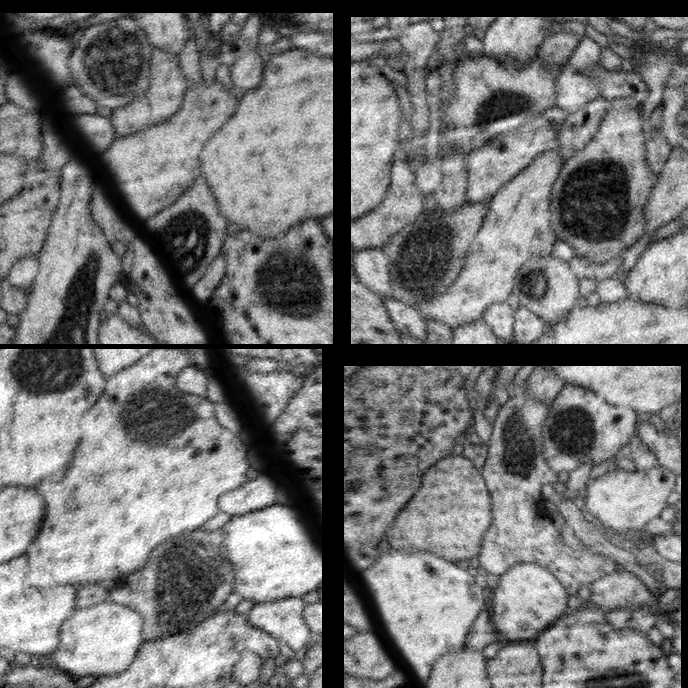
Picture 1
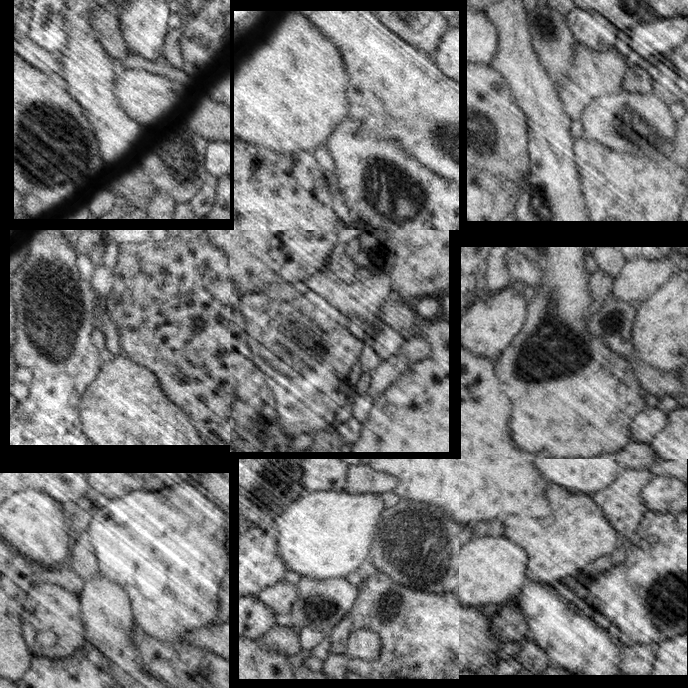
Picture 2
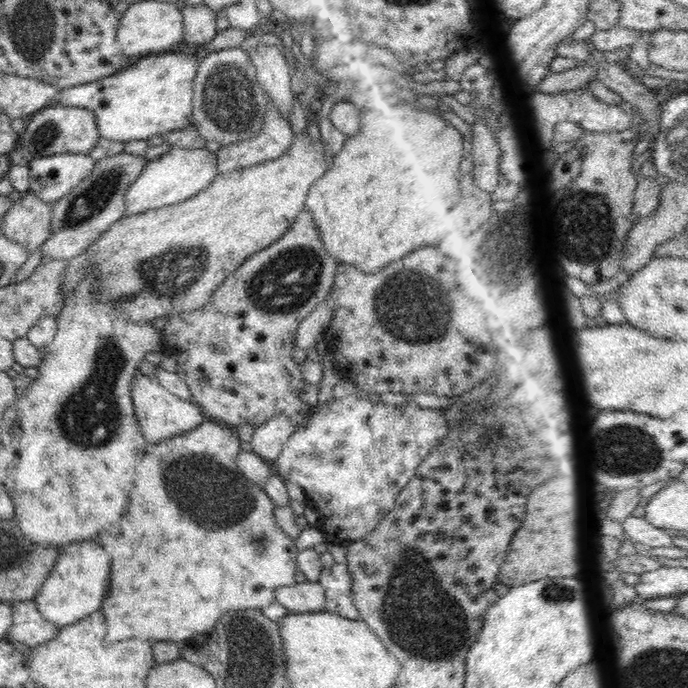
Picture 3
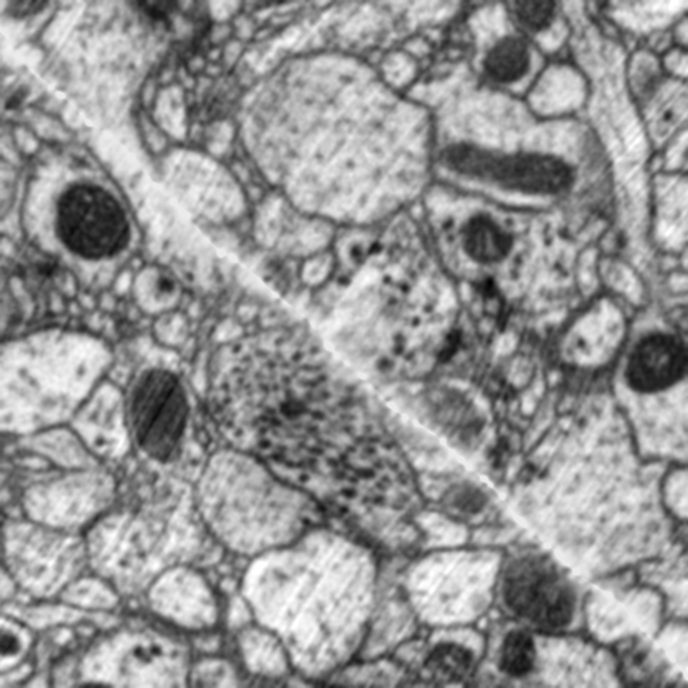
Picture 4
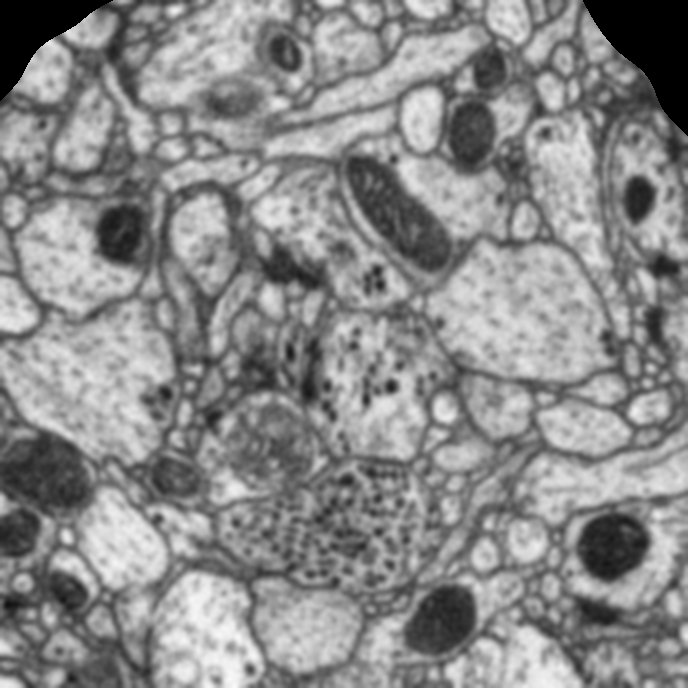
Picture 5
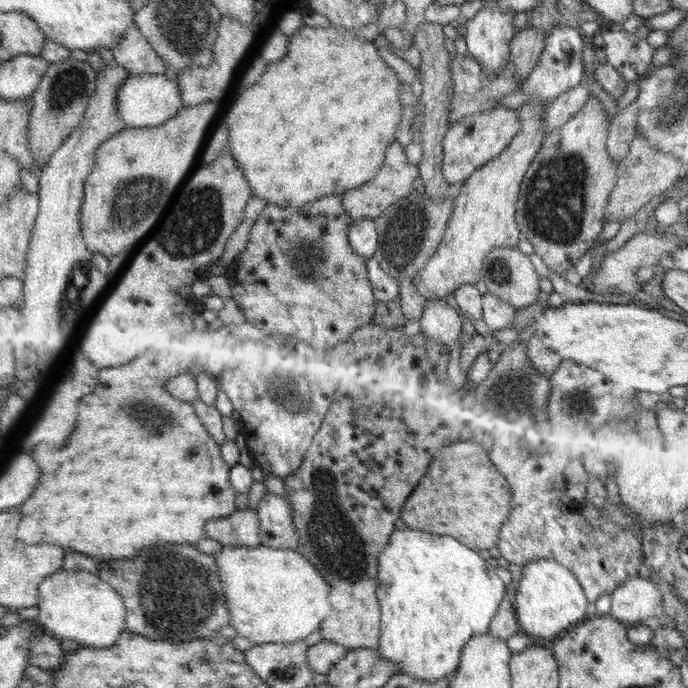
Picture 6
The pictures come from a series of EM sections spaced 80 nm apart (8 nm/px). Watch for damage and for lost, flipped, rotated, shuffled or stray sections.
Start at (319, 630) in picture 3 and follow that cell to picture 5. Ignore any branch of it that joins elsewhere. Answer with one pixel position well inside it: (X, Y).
(118, 542)

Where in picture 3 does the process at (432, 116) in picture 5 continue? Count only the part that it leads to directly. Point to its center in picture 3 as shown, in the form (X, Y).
(174, 178)

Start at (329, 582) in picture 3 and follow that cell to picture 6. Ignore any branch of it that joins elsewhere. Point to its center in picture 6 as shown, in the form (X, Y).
(277, 522)

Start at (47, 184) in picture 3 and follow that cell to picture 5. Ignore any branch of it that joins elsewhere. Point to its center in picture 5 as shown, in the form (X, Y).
(370, 14)

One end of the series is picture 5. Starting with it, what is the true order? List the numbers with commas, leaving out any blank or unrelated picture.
5, 4, 2, 6, 1, 3

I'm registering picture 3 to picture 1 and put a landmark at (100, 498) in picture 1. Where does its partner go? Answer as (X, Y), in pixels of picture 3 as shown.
(169, 559)

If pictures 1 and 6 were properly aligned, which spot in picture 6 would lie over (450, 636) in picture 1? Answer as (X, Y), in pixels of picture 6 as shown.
(473, 626)

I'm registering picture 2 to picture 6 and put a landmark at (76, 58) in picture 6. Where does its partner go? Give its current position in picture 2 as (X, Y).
(540, 9)

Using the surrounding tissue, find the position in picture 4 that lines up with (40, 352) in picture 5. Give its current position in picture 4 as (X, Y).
(630, 506)

